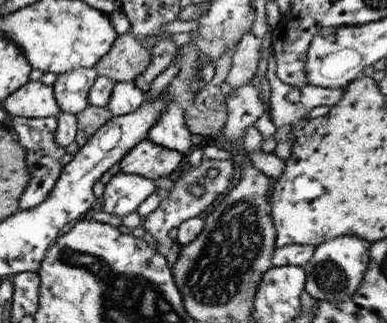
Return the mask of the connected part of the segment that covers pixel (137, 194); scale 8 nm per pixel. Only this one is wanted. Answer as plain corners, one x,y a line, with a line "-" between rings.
118,173
105,185
102,211
123,218
136,211
155,190
153,180
134,174

